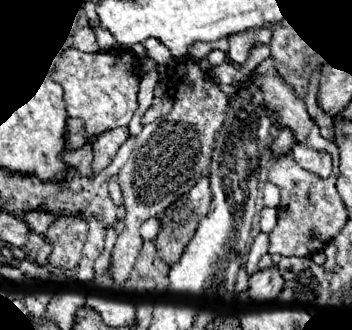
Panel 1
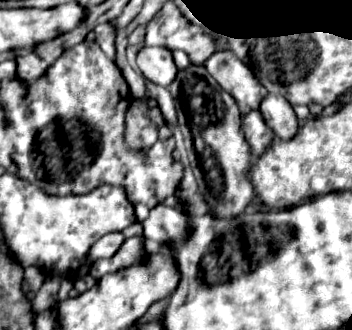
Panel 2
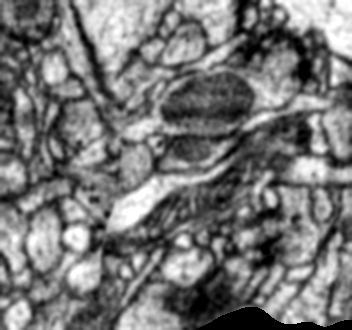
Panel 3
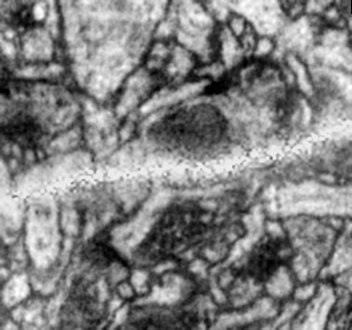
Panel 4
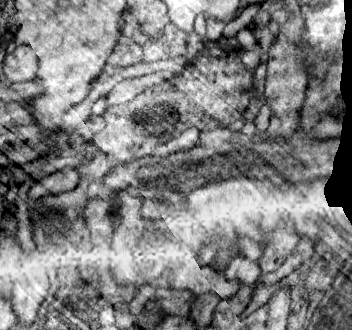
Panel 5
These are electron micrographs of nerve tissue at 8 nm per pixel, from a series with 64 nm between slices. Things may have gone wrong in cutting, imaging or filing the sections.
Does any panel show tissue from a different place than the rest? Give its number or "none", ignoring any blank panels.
2

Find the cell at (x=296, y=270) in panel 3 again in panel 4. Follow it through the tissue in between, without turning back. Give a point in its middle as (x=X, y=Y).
(x=303, y=294)

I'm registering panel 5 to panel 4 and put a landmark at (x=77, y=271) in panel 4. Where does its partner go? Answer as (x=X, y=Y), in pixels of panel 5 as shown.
(x=58, y=298)

